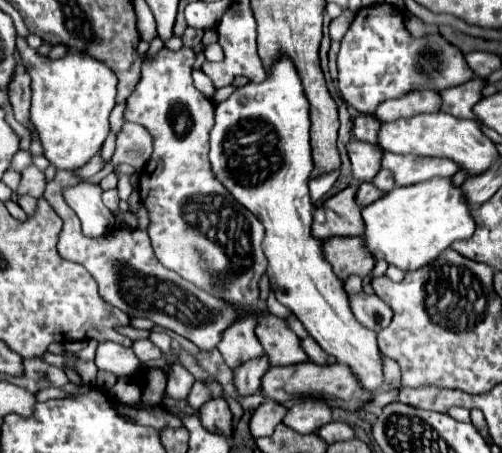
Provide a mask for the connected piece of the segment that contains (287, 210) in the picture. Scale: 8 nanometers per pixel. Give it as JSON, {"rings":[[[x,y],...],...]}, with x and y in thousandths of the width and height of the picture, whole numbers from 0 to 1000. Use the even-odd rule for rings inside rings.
{"rings":[[[558,121],[530,161],[530,179],[498,179],[486,192],[474,192],[446,227],[430,232],[430,272],[418,289],[418,360],[430,391],[442,408],[466,430],[474,448],[498,461],[518,492],[530,501],[530,523],[522,532],[526,563],[534,572],[534,611],[546,638],[550,660],[570,673],[610,722],[618,744],[653,779],[665,784],[673,801],[697,810],[721,859],[737,872],[777,859],[761,819],[761,779],[749,753],[749,735],[721,722],[697,682],[697,664],[685,642],[685,625],[665,607],[653,576],[641,567],[641,532],[625,528],[618,514],[622,492],[622,439],[614,426],[614,391],[625,373],[618,338],[618,263],[614,263],[614,223],[606,214],[602,179],[590,161],[590,148],[578,126]]]}

